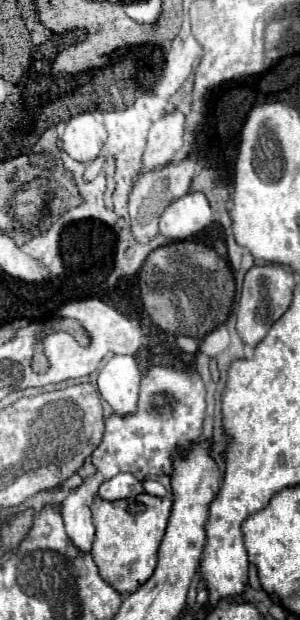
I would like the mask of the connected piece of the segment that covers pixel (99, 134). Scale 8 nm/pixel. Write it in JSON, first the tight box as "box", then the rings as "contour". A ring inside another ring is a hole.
{"box":[62,112,108,162],"contour":[[[90,112],[72,116],[66,124],[62,136],[64,152],[78,162],[92,162],[100,156],[108,132],[102,122],[98,122]]]}

